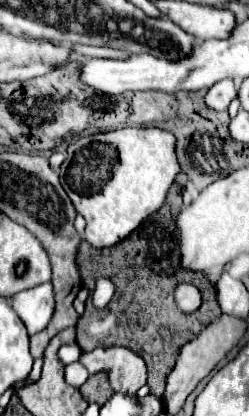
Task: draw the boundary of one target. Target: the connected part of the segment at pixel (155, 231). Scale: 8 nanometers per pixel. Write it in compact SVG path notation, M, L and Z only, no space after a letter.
M174 183L164 207L160 211L156 211L154 215L150 215L150 219L148 219L150 227L134 231L128 239L120 241L112 249L112 255L108 255L108 249L92 249L88 253L86 241L80 243L80 253L78 253L78 265L80 265L84 287L94 287L96 279L106 277L116 285L116 293L114 293L112 301L108 303L108 311L98 311L94 305L88 305L88 301L86 301L86 311L78 319L78 325L76 325L76 343L80 345L82 351L96 349L96 347L108 347L108 345L124 345L124 347L136 351L140 357L144 357L146 365L152 367L152 395L156 395L156 397L164 395L166 375L174 369L180 347L184 343L192 341L200 333L200 329L204 327L198 319L198 313L186 315L176 307L176 301L174 301L176 285L182 281L192 281L204 295L210 297L210 301L216 297L216 291L214 291L216 287L206 279L204 273L198 275L194 271L182 269L182 265L180 265L182 257L180 257L178 239L176 239L176 217L178 217L180 209L182 209L182 187L178 183Z

